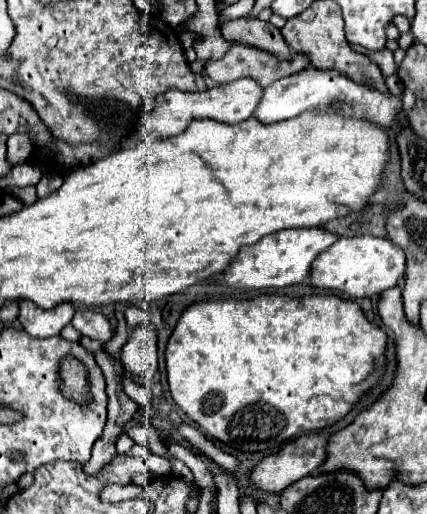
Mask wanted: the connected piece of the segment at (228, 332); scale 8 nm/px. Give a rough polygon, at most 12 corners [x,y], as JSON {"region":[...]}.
{"region":[[334,294],[190,304],[174,402],[266,452],[352,408],[386,332]]}

